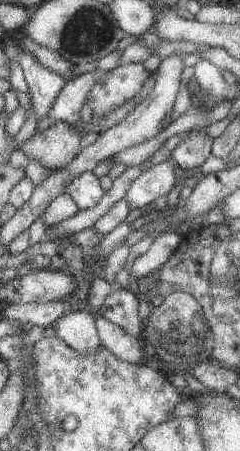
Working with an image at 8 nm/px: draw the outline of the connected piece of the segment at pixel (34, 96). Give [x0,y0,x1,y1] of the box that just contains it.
[18,46,67,122]

